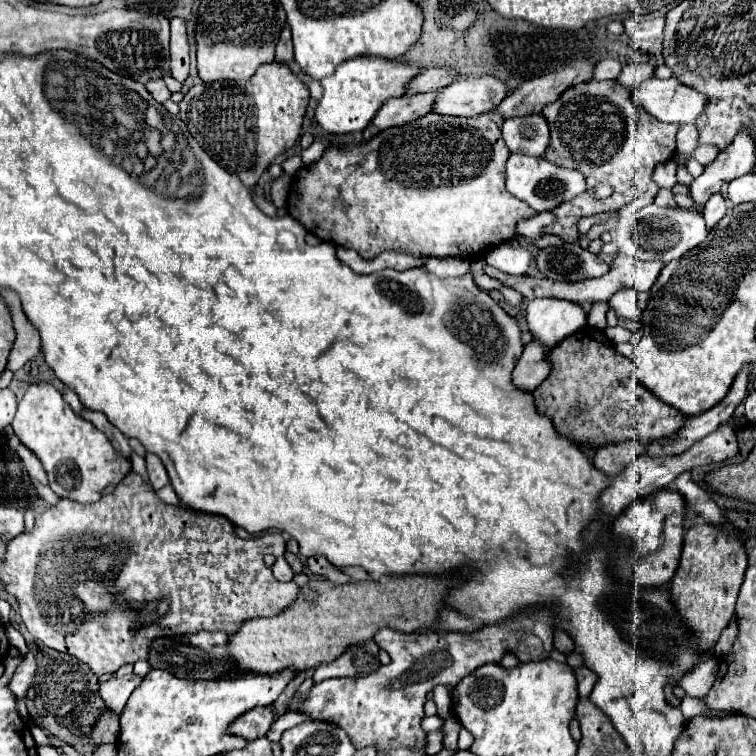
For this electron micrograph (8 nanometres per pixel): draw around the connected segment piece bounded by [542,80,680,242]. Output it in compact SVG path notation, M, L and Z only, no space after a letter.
M616 80L584 82L568 88L560 100L542 110L550 126L552 148L544 152L544 160L582 172L588 186L608 182L614 188L614 194L606 200L596 200L590 192L584 192L568 202L558 204L554 210L550 210L556 216L556 222L546 226L544 234L556 234L564 242L576 242L580 236L580 218L606 210L620 210L632 202L640 190L642 194L648 192L650 196L656 196L658 188L652 182L652 172L656 164L662 164L674 156L674 136L680 124L666 124L654 116L648 116L648 112L644 112L644 108L630 98L630 90L620 86Z

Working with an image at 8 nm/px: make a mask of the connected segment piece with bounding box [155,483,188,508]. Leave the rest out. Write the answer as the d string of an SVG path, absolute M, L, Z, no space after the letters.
M170 483L155 492L156 495L160 498L160 500L166 502L166 504L178 506L179 508L188 508L180 502L178 496L175 494L175 491Z

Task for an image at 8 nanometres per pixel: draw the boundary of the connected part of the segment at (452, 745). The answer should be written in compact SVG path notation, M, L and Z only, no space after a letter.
M448 718L446 722L444 722L444 726L442 726L442 734L444 734L444 740L442 740L442 744L444 744L444 748L448 748L448 750L452 750L452 752L456 752L458 750L458 746L456 746L456 742L458 742L458 732L460 732L460 722L456 720L456 718Z

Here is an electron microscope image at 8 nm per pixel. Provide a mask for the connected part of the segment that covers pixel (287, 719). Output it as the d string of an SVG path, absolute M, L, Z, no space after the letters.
M293 711L285 712L272 724L266 737L271 742L280 742L281 735L284 731L307 720L309 720L309 716L306 716L306 714L300 714Z

